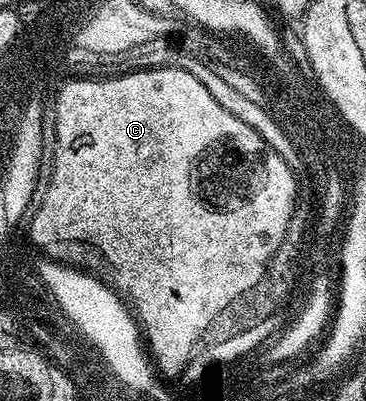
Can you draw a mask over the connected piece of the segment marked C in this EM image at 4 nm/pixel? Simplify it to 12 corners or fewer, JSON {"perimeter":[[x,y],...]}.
{"perimeter":[[191,73],[70,79],[34,236],[178,375],[298,176]]}

